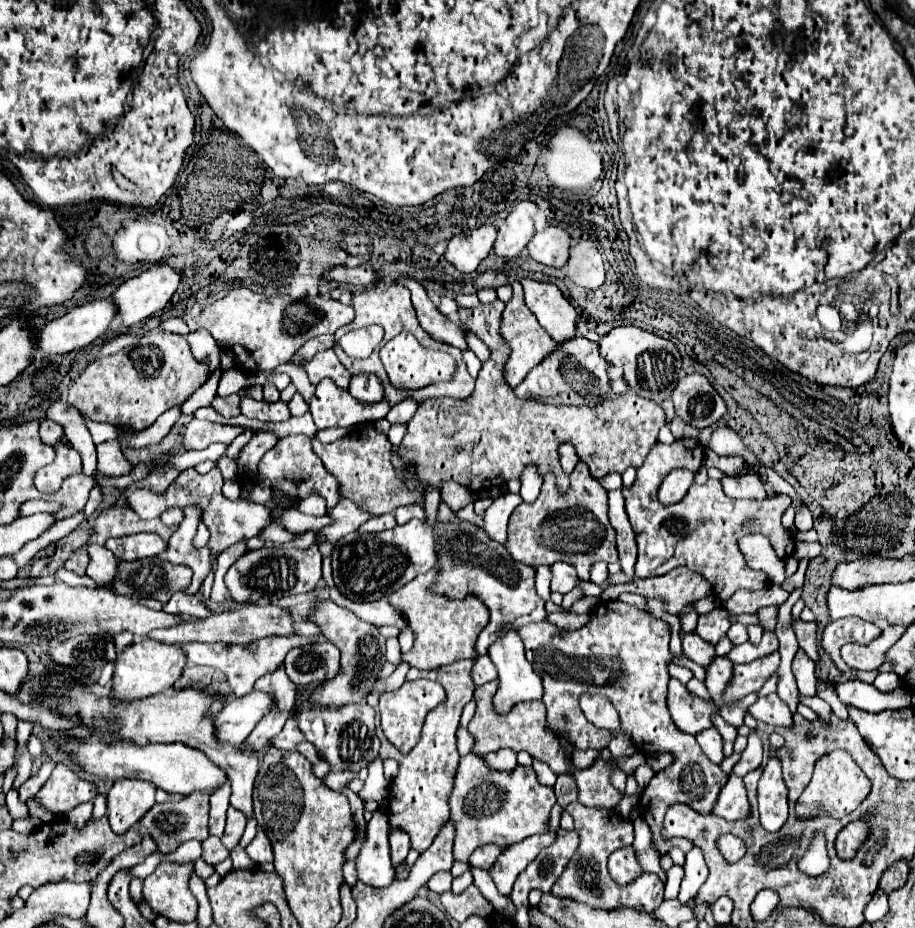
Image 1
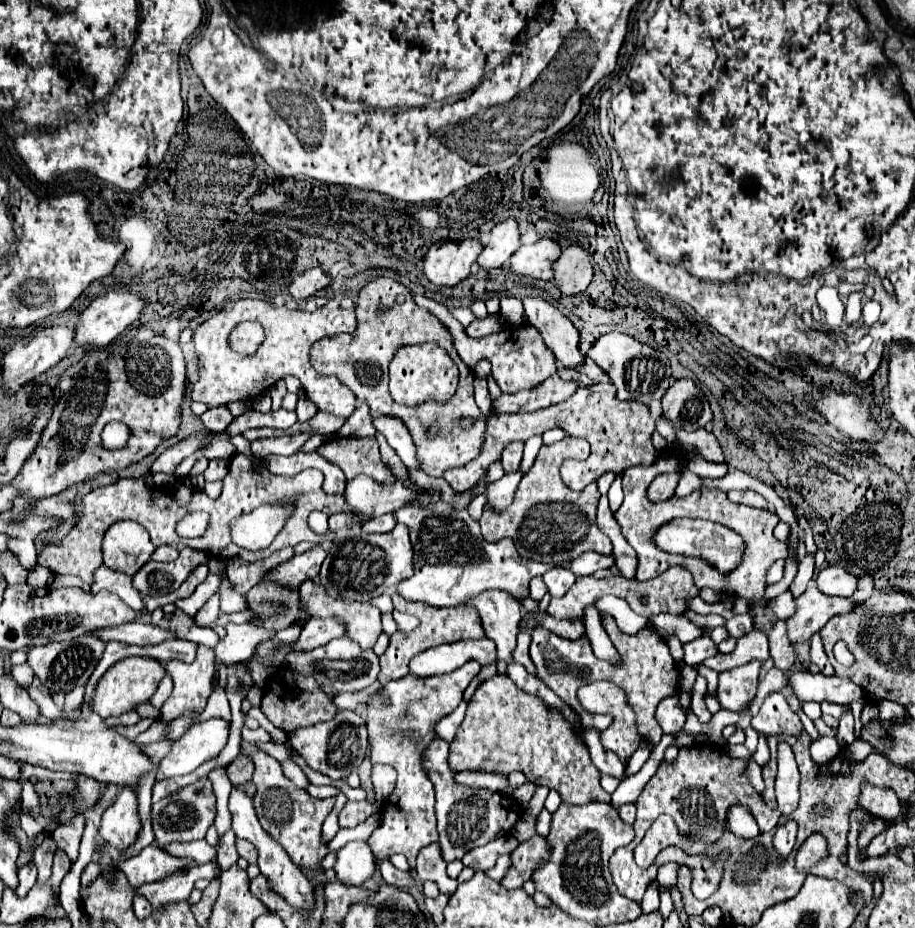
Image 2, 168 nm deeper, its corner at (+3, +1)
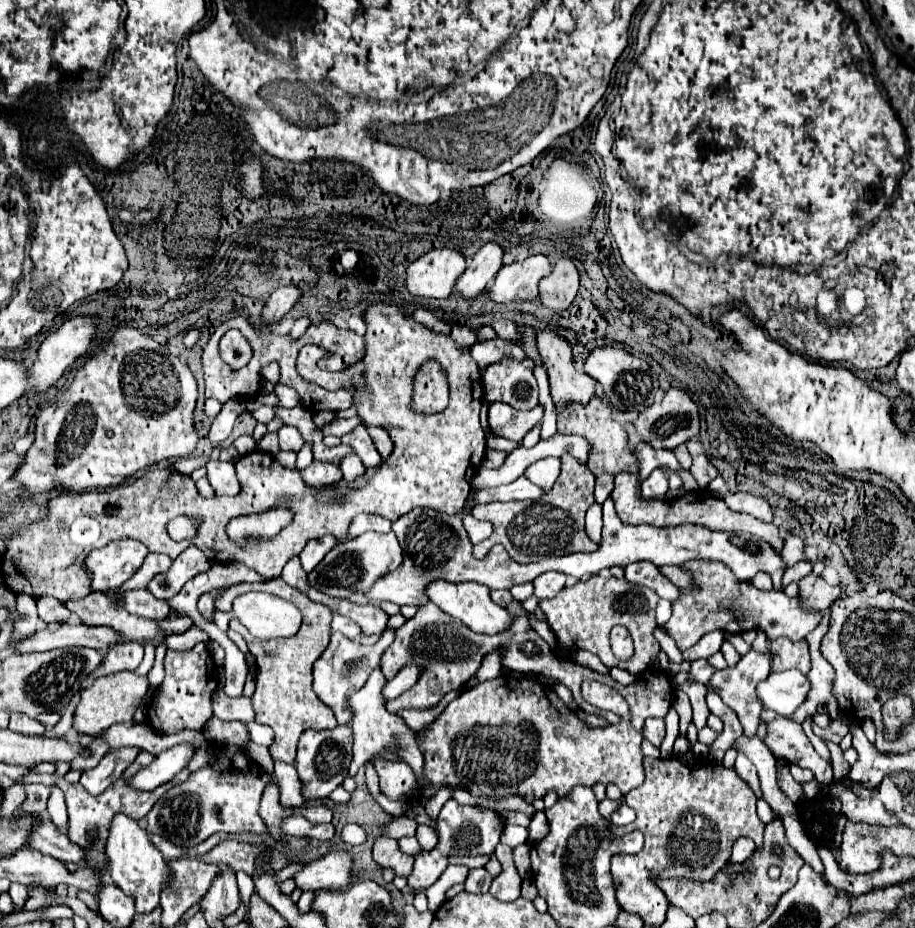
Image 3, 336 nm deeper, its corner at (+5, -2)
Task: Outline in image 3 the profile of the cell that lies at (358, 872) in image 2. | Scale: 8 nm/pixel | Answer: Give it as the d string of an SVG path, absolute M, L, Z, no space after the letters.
M331 852L319 860L313 860L293 874L295 888L307 890L341 890L351 880L351 858L347 852Z

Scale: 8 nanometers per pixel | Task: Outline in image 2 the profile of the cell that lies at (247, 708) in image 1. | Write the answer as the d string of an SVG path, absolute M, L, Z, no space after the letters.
M209 719L195 723L181 739L175 741L169 755L161 761L161 777L177 777L191 773L203 761L217 757L223 751L229 739L231 721L225 719Z

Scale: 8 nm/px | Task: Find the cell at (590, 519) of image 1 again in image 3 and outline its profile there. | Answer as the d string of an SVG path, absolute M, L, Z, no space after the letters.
M561 458L561 474L555 486L541 496L539 500L513 500L513 502L489 502L479 504L471 512L477 520L487 520L493 524L493 534L473 546L473 558L485 558L495 544L505 546L507 554L519 562L535 562L541 556L565 556L573 552L591 552L597 550L597 544L591 542L585 534L585 512L595 502L593 484L595 476L589 468L579 466L575 458Z

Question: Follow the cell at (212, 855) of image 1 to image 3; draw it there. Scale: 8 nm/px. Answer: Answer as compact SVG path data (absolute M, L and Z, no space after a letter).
M153 834L149 840L153 842L153 846L155 846L155 848L163 854L163 858L167 858L167 860L177 860L177 858L181 858L181 854L183 854L183 850L181 850L179 846L173 846L173 844L167 842L165 838L159 838L157 834Z

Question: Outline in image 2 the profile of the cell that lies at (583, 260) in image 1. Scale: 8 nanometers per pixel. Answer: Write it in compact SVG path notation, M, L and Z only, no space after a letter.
M569 245L555 261L555 283L563 295L583 293L593 281L593 259L581 245Z

